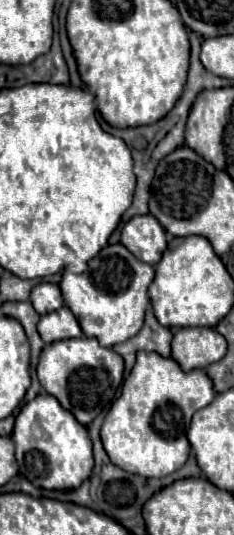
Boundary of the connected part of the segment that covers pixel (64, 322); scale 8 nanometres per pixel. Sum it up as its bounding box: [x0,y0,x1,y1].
[37,307,83,345]

